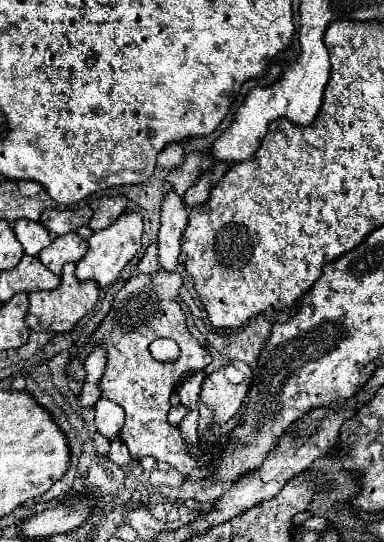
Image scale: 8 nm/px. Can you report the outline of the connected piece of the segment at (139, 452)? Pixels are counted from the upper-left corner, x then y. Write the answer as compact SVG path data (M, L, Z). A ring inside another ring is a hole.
M161 267L155 273L139 273L131 277L115 295L111 311L105 315L91 339L79 347L79 353L73 359L67 361L65 373L75 381L85 383L85 357L89 357L93 349L101 347L107 355L105 371L99 383L101 397L115 401L125 409L125 425L119 431L119 439L129 447L131 457L141 461L151 455L157 461L169 463L181 475L189 475L197 467L197 461L185 451L179 429L167 423L167 411L171 407L169 395L187 371L204 370L213 358L185 325L185 311L179 303L181 285L181 273L161 271ZM159 337L171 337L179 343L181 357L175 363L161 363L151 357L149 345Z

